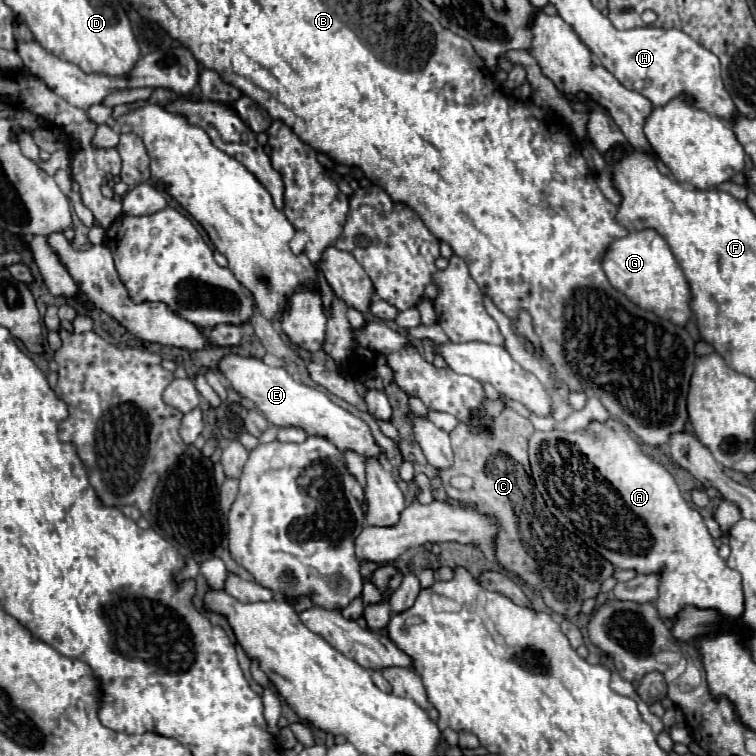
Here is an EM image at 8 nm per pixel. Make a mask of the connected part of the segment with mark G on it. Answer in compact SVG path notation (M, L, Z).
M656 230L630 232L626 238L614 240L602 258L602 268L610 284L640 308L654 312L660 318L668 318L678 326L684 326L688 322L690 286L666 240Z

